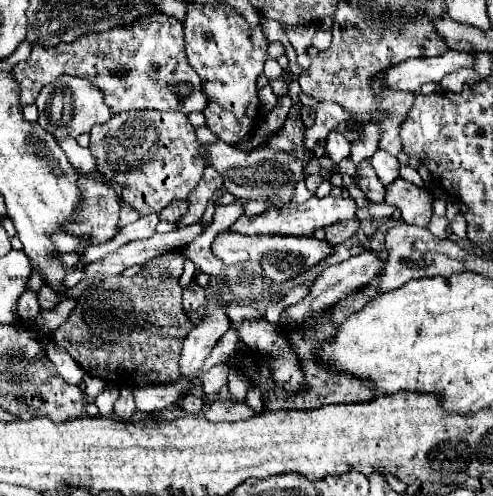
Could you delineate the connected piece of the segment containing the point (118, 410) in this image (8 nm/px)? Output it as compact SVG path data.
M122 387L120 389L120 397L118 397L116 405L114 405L114 415L118 419L122 419L122 421L126 421L126 419L130 421L132 415L134 415L134 411L136 411L136 405L134 405L132 391L128 387Z

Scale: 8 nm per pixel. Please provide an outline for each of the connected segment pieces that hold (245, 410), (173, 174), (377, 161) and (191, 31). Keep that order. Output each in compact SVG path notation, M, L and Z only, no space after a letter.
M226 397L212 401L204 411L204 417L210 421L240 421L252 415L256 415L256 411L248 403L226 399Z
M128 111L116 115L104 125L96 125L90 131L90 151L98 161L100 173L122 185L122 201L132 205L142 217L150 213L160 213L174 199L186 199L188 193L198 185L204 171L202 145L196 141L194 127L184 113Z
M376 151L370 161L372 161L372 167L374 167L378 179L382 181L382 185L390 185L392 181L396 181L400 177L400 163L396 157L392 157L384 151Z
M188 1L184 19L184 53L202 81L208 105L202 111L206 127L224 143L236 145L252 133L260 115L258 75L268 59L268 39L260 25L250 27L248 21L230 5L210 5Z

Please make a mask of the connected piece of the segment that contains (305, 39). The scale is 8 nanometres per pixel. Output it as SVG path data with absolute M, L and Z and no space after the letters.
M304 25L304 27L284 27L290 45L295 50L298 63L300 65L308 65L311 57L309 56L308 49L312 43L312 35L314 35L314 25Z

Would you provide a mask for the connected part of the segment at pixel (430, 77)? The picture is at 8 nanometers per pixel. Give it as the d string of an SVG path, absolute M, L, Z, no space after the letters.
M446 51L444 55L430 59L408 59L400 65L394 65L384 73L384 81L376 81L374 89L390 85L398 91L420 91L424 83L440 83L442 77L458 71L472 69L474 55L462 51Z

